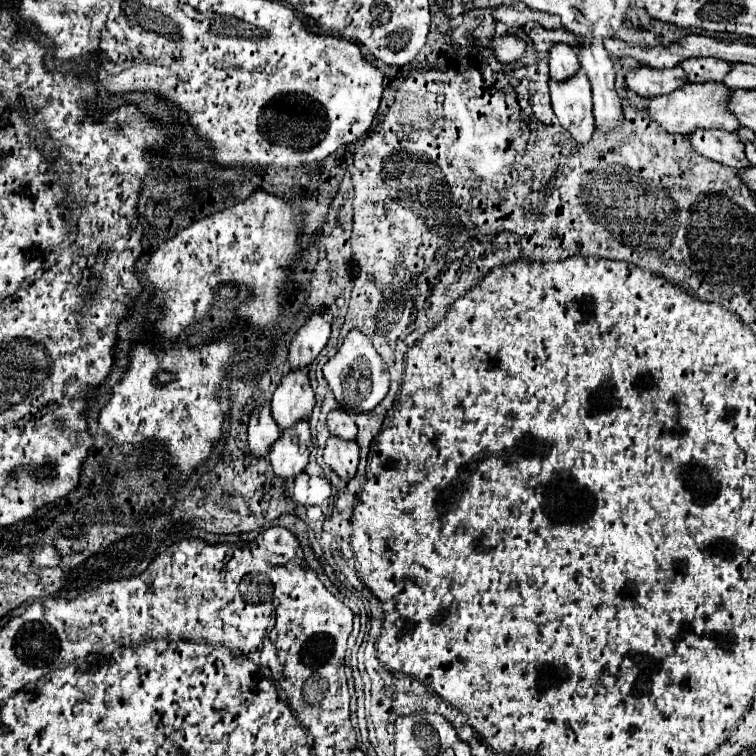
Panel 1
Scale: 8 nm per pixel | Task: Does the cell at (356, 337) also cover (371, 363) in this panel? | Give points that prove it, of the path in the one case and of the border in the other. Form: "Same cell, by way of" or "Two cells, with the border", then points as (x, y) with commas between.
Same cell, by way of (367, 350)

